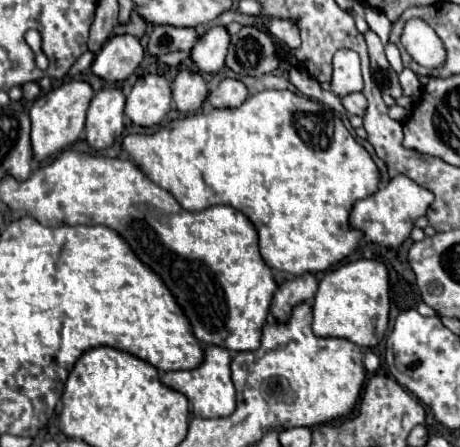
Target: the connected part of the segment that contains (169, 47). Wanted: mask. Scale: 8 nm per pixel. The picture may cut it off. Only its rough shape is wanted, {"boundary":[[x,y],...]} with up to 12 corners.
{"boundary":[[155,25],[147,51],[191,51],[199,35],[193,27]]}

